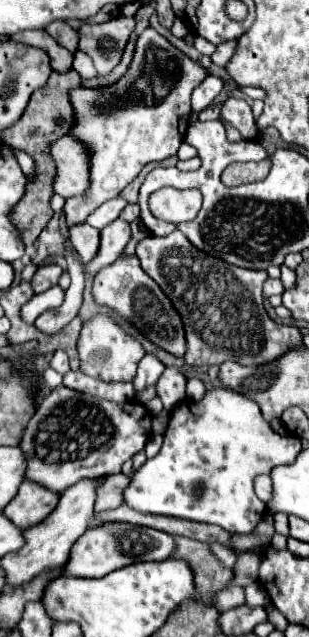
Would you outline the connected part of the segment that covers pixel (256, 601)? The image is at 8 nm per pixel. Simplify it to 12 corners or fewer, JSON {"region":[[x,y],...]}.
{"region":[[259,584],[244,587],[248,606],[267,606],[265,590]]}

